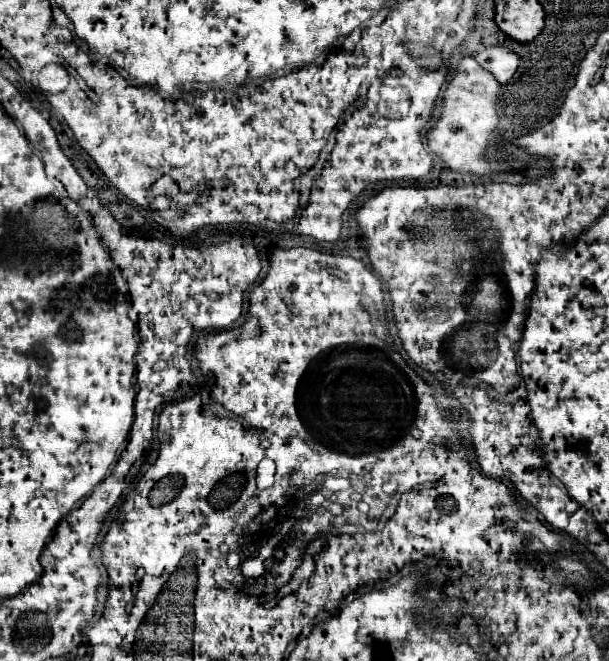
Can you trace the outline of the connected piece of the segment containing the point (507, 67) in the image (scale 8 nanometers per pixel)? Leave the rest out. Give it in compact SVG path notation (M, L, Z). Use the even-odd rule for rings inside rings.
M497 45L477 51L475 59L483 69L493 73L499 83L509 83L509 79L512 79L513 73L519 67L517 53L507 47L497 47Z

